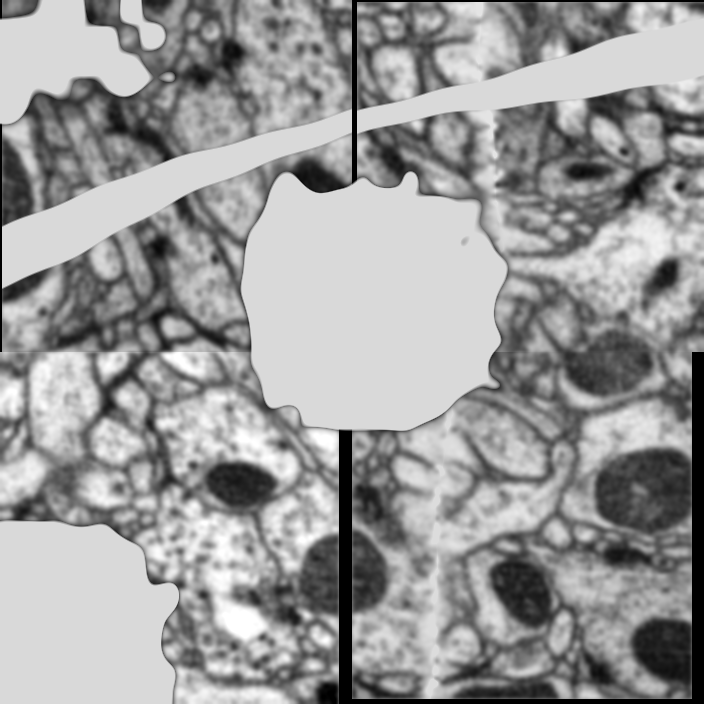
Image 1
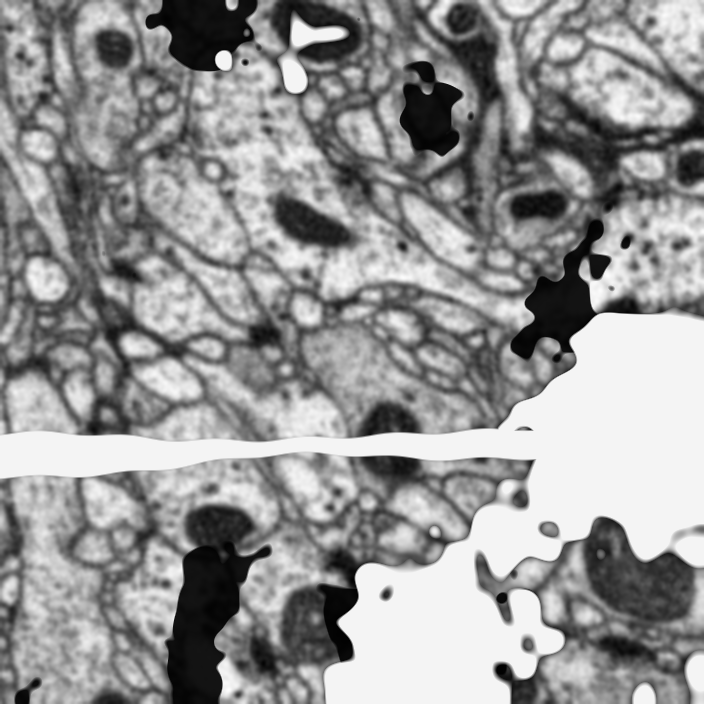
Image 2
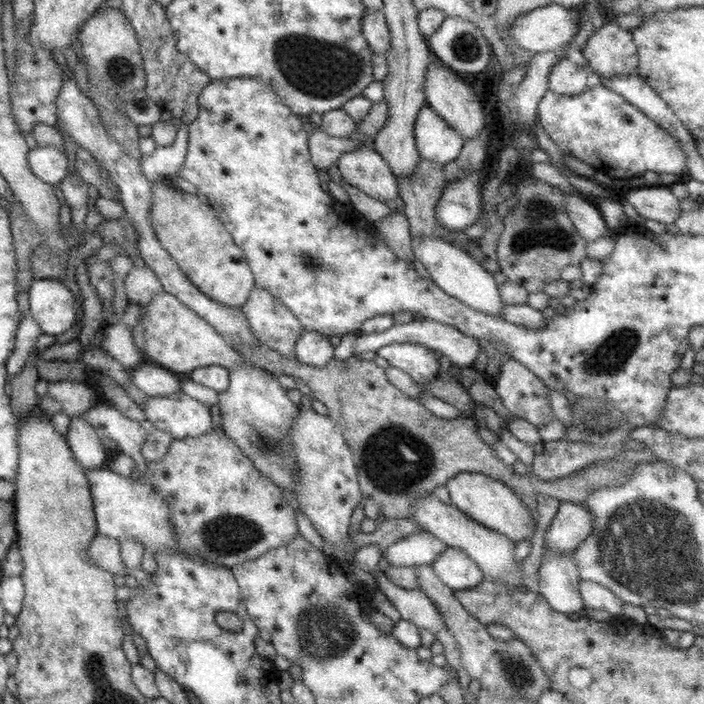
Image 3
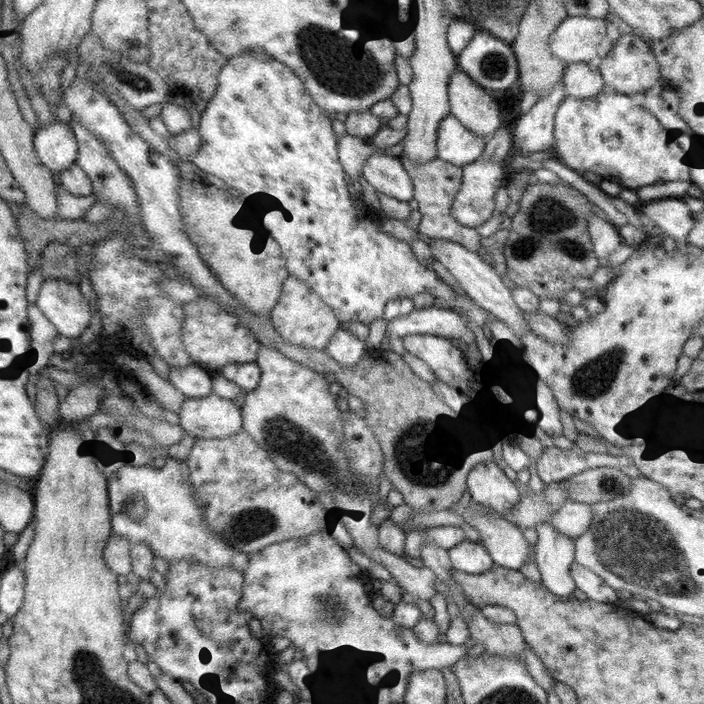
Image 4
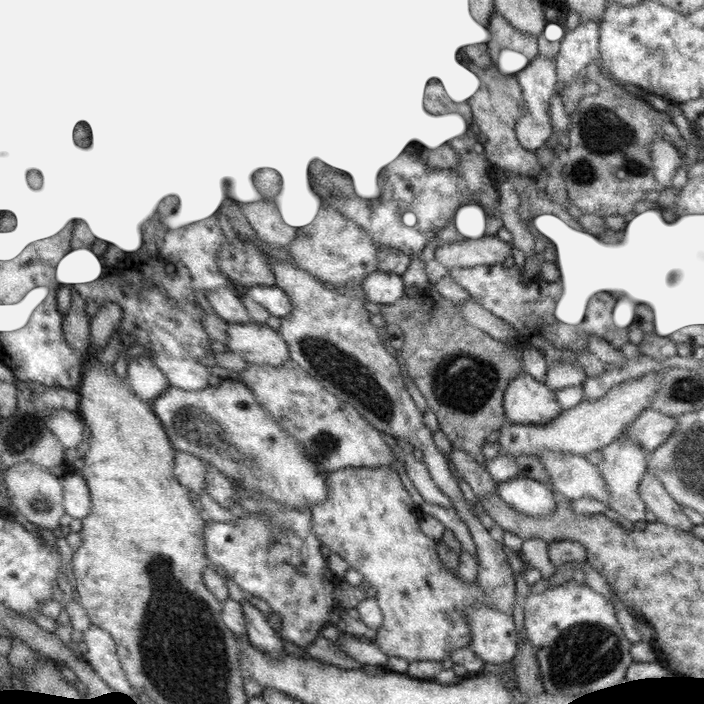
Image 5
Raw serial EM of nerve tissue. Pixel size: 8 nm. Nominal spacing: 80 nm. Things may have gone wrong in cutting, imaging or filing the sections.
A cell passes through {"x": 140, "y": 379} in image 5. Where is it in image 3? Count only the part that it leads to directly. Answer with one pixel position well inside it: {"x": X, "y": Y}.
{"x": 84, "y": 440}

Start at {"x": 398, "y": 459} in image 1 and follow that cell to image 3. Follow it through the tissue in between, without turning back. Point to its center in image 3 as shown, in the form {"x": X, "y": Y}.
{"x": 421, "y": 549}

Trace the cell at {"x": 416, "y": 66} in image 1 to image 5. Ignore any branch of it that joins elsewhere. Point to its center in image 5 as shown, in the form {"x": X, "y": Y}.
{"x": 438, "y": 98}

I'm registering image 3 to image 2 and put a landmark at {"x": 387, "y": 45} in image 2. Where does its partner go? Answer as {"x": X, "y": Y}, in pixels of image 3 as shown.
{"x": 392, "y": 76}

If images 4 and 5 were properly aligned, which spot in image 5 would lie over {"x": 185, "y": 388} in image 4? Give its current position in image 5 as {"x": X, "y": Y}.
{"x": 217, "y": 309}

